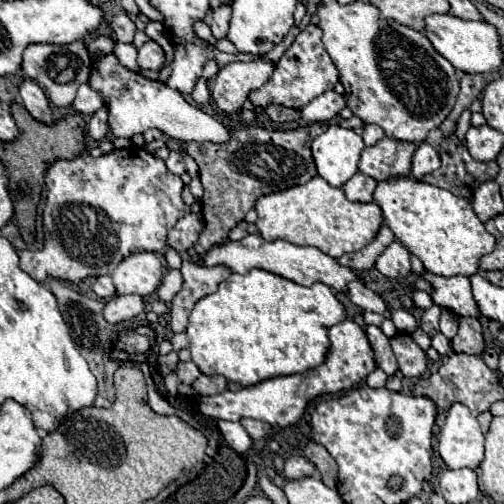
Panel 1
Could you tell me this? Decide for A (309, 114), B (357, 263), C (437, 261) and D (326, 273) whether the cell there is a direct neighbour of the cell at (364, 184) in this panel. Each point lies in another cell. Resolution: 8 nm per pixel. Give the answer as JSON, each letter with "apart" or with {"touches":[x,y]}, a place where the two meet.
{"A":"apart","B":"apart","C":{"touches":[374,191]},"D":"apart"}

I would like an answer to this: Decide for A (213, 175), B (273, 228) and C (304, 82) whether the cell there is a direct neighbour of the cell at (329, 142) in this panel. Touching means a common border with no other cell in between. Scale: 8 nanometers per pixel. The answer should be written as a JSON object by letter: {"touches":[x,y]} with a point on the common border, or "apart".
{"A":{"touches":[312,155]},"B":{"touches":[328,182]},"C":"apart"}

